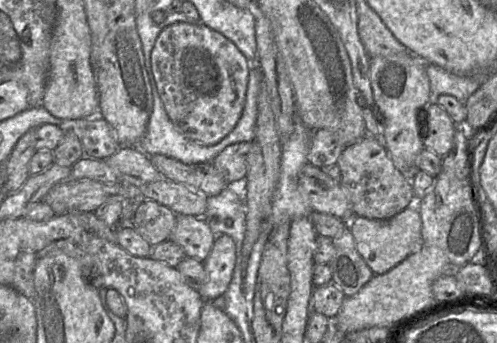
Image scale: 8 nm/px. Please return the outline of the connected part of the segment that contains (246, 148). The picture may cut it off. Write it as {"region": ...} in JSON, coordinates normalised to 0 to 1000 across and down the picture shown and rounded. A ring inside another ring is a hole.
{"region":[[[507,411],[481,414],[455,429],[427,469],[461,536],[495,519],[497,452],[507,429]]]}

